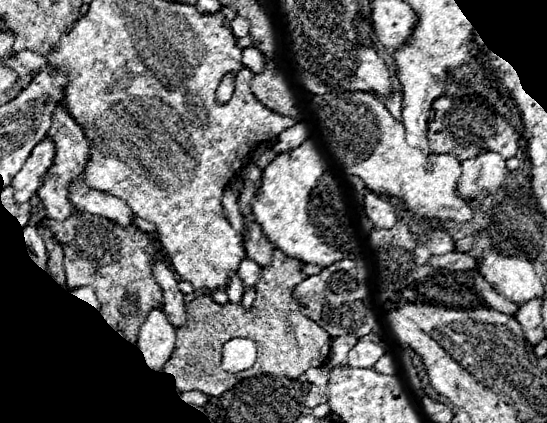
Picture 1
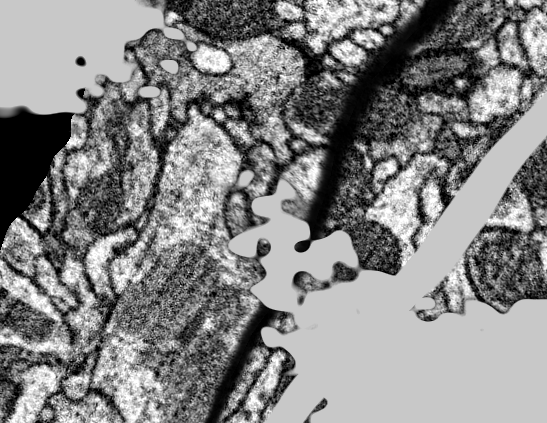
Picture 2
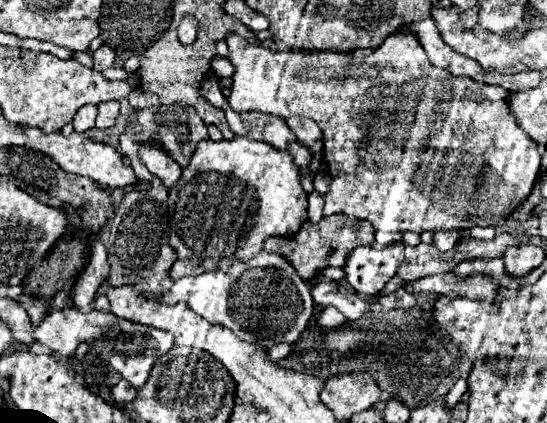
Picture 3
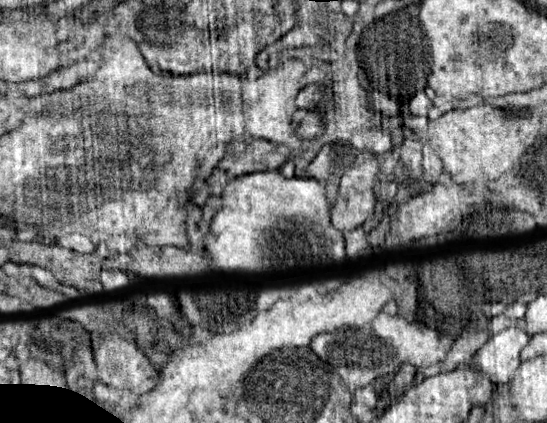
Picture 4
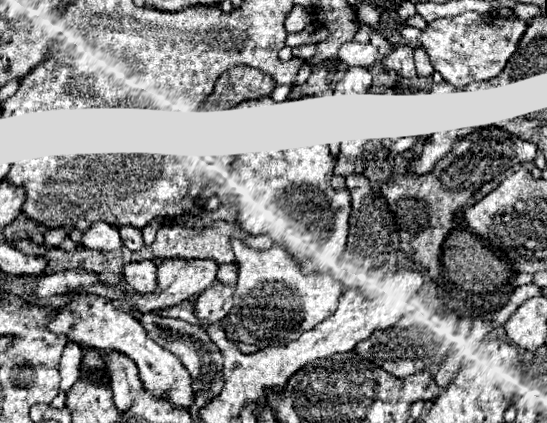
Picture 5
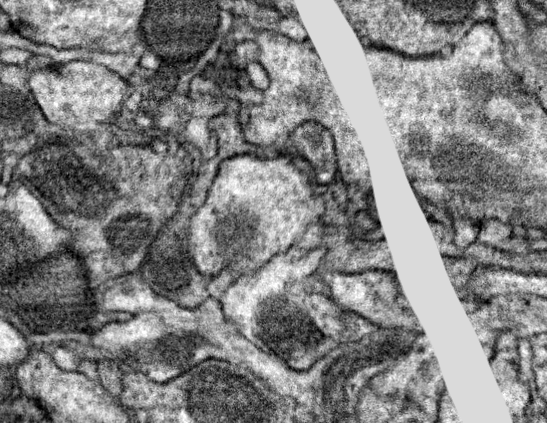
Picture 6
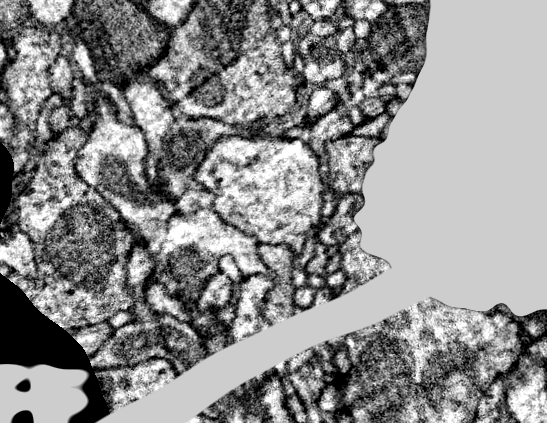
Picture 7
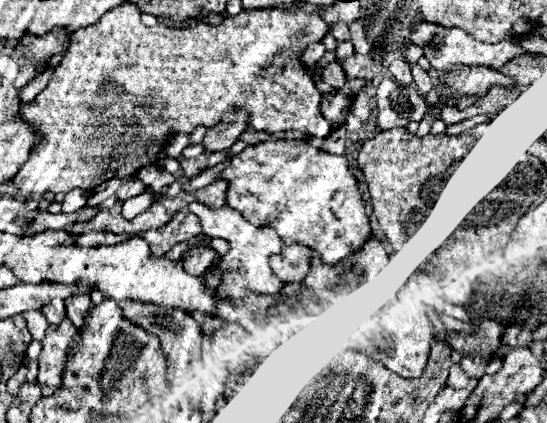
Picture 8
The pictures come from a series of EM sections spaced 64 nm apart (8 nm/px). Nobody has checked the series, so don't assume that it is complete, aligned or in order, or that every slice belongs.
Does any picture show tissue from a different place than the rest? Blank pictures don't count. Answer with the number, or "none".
none

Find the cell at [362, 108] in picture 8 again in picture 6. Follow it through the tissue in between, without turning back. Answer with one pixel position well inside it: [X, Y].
[197, 130]

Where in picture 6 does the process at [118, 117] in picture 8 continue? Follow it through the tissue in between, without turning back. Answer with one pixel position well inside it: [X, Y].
[458, 130]

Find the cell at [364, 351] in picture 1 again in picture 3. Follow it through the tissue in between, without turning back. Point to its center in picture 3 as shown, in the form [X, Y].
[106, 114]

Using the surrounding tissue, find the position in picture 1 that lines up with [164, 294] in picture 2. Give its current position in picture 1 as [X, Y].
[141, 146]

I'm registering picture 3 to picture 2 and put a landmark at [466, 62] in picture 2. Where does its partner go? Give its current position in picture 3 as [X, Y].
[45, 285]

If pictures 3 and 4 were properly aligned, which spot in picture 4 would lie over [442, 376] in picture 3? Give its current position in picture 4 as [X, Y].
[40, 350]

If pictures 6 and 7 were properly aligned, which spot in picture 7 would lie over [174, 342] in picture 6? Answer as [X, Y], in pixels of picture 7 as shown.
[119, 172]

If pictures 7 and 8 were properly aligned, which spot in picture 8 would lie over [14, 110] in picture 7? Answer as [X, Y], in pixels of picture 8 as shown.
[475, 419]

